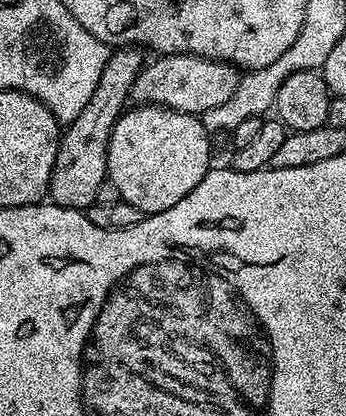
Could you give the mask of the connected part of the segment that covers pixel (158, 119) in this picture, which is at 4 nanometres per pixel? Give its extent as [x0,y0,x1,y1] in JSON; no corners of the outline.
[107,104,211,214]

